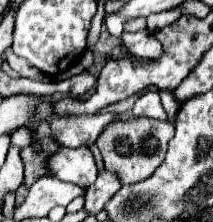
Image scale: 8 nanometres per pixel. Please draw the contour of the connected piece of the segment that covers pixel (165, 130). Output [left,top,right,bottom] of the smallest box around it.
[96,118,174,184]

